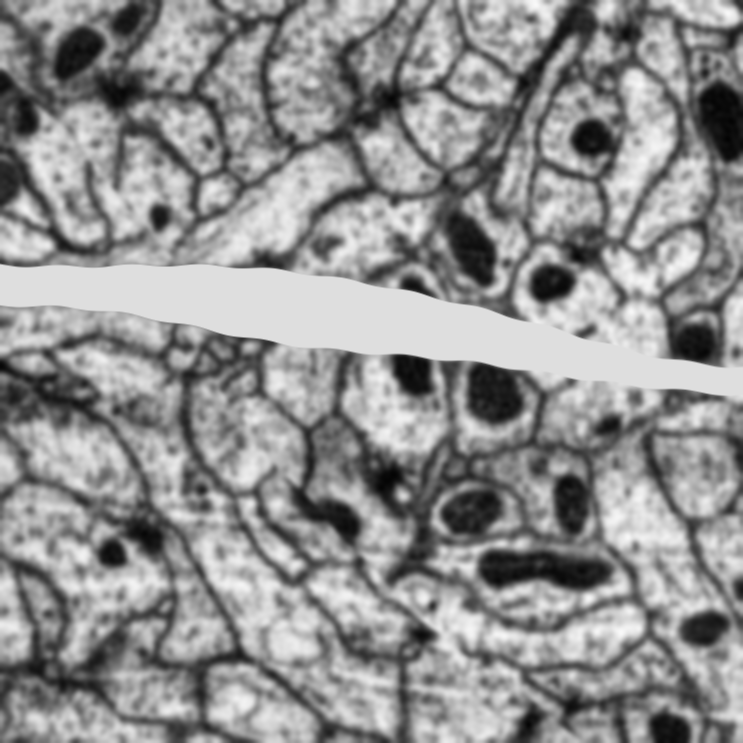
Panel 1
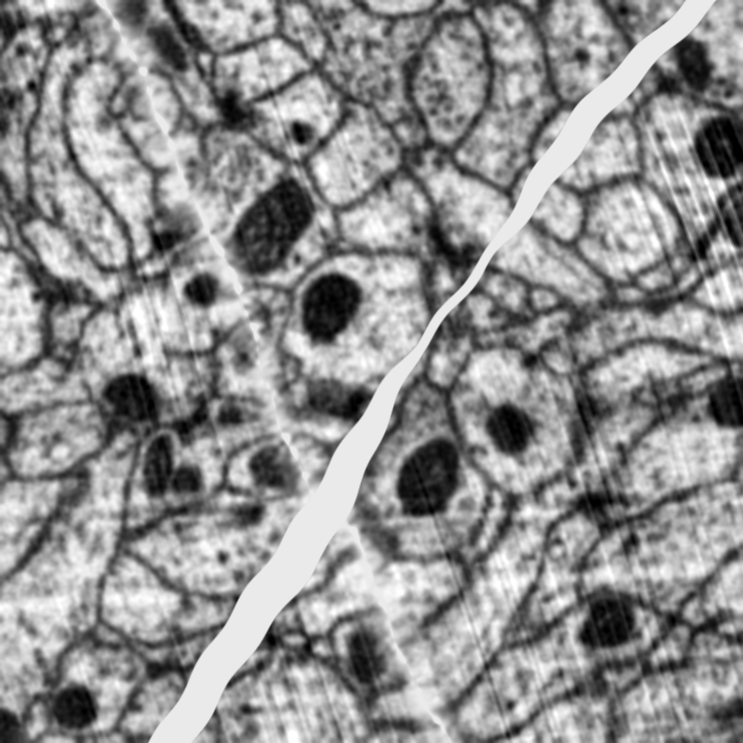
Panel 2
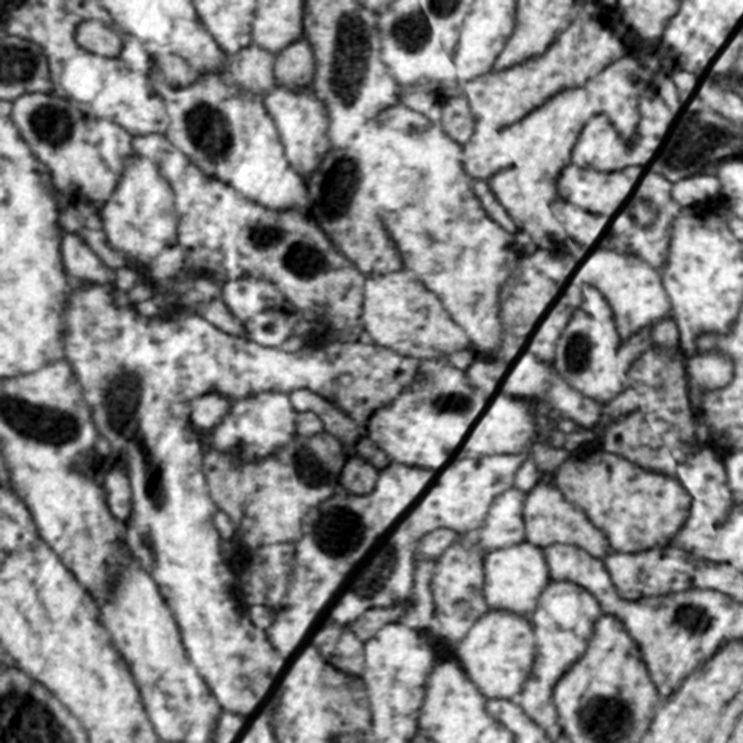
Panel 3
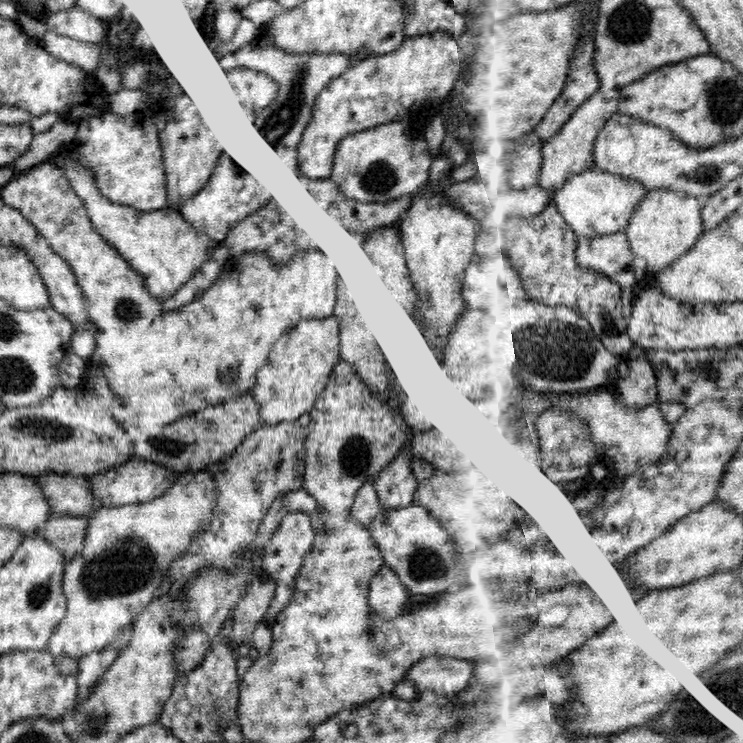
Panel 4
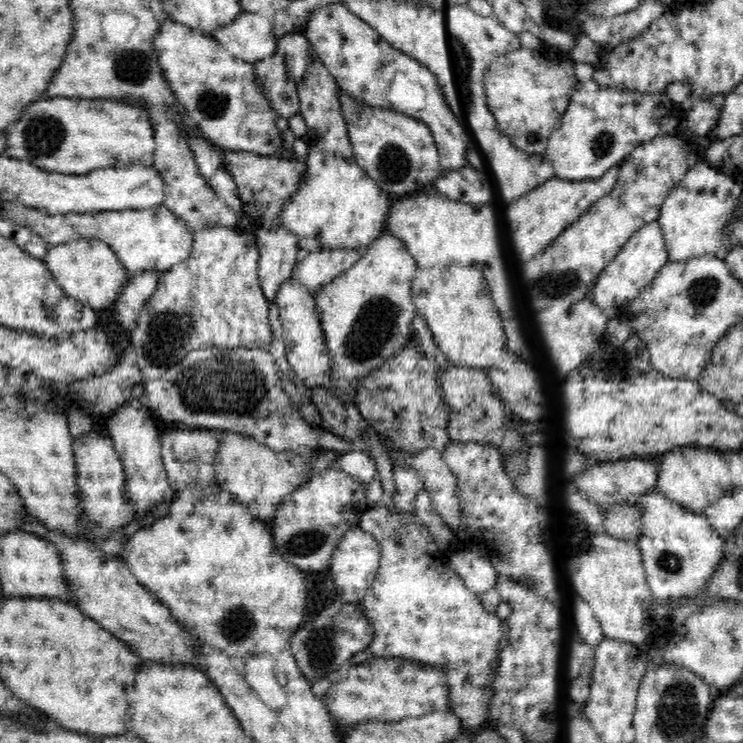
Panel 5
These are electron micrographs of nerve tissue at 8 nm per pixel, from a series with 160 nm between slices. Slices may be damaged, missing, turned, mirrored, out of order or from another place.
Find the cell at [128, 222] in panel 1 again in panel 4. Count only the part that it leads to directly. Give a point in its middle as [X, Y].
[668, 225]

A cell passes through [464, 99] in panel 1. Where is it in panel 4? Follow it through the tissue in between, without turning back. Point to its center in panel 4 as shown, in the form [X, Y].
[412, 82]

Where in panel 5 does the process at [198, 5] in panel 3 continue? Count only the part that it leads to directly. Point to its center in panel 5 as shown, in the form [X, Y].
[723, 515]

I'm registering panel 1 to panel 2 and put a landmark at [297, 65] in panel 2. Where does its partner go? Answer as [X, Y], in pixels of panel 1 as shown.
[436, 81]

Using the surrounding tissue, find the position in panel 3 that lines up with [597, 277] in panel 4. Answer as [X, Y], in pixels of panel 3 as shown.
[434, 598]

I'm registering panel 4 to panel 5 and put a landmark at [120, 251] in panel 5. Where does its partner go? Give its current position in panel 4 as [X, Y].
[638, 223]

